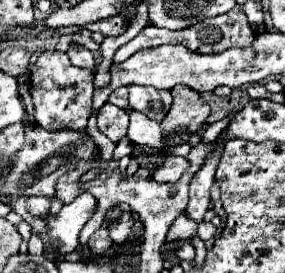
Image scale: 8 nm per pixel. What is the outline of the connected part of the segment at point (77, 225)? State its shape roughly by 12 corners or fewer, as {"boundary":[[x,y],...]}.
{"boundary":[[83,192],[57,216],[43,216],[49,236],[63,244],[77,248],[79,232],[93,216],[97,200]]}

